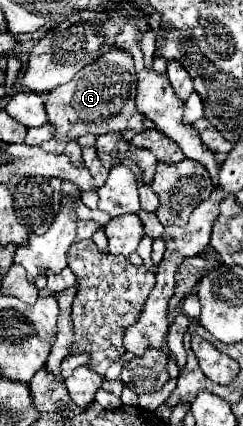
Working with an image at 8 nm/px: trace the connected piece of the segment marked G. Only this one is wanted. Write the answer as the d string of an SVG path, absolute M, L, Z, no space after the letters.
M111 48L109 52L99 56L95 62L85 66L71 82L47 92L45 110L49 122L55 126L55 138L43 142L41 148L47 152L61 154L69 140L85 134L103 136L115 132L123 136L123 140L127 142L133 136L141 134L145 130L143 126L145 116L135 106L135 84L137 84L137 74L133 66L133 56L129 52Z

